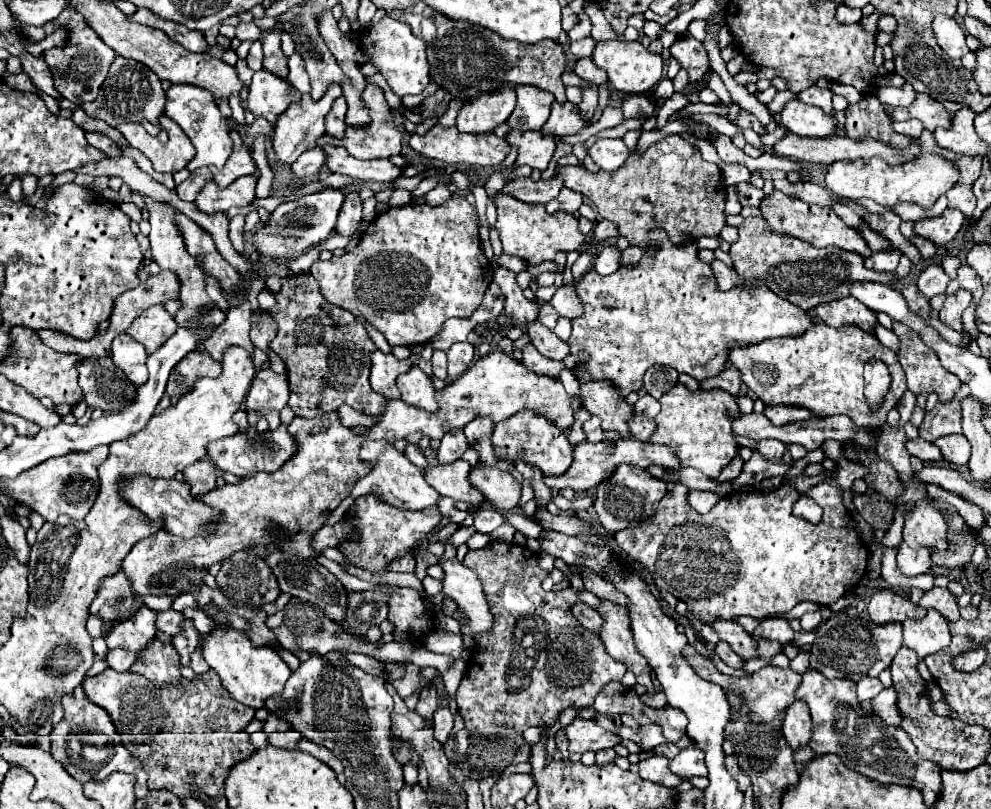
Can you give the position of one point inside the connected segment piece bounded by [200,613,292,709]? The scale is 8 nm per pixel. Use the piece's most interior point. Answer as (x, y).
(251, 674)

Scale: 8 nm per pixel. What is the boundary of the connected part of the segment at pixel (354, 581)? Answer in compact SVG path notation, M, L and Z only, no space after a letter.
M322 554L316 559L316 561L334 574L347 592L366 591L376 586L370 582L360 580L356 576L350 575L339 564L335 561L327 559Z

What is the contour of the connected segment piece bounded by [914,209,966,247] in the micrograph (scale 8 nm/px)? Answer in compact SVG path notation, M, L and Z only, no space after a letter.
M946 209L940 217L928 217L928 219L918 219L914 225L914 233L932 241L934 245L946 245L950 243L956 233L962 229L964 225L964 215L960 215L960 211L952 211Z

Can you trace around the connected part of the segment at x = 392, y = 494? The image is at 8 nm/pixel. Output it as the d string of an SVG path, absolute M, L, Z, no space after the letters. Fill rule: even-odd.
M368 441L362 445L360 449L360 459L372 463L372 473L366 475L364 479L360 479L356 483L356 487L352 489L350 497L346 501L342 501L341 504L335 509L334 512L328 515L326 523L327 525L333 526L338 523L347 512L348 507L350 507L360 495L378 495L380 499L384 499L388 505L392 507L398 507L398 509L408 509L408 511L422 511L424 507L432 507L436 505L442 495L438 495L426 481L424 481L424 475L422 475L422 469L412 465L404 453L396 451L394 445L388 445L384 441Z

